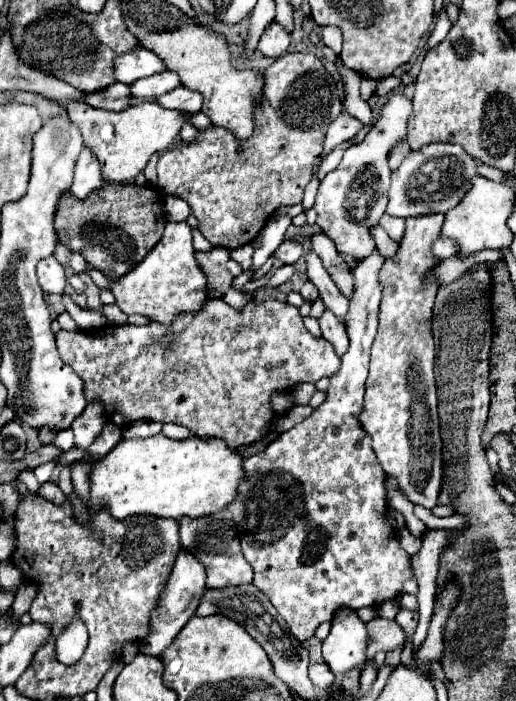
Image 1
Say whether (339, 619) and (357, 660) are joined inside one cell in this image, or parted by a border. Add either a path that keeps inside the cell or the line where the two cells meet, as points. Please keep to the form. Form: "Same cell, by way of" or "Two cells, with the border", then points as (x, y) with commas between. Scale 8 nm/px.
Same cell, by way of (351, 629)

